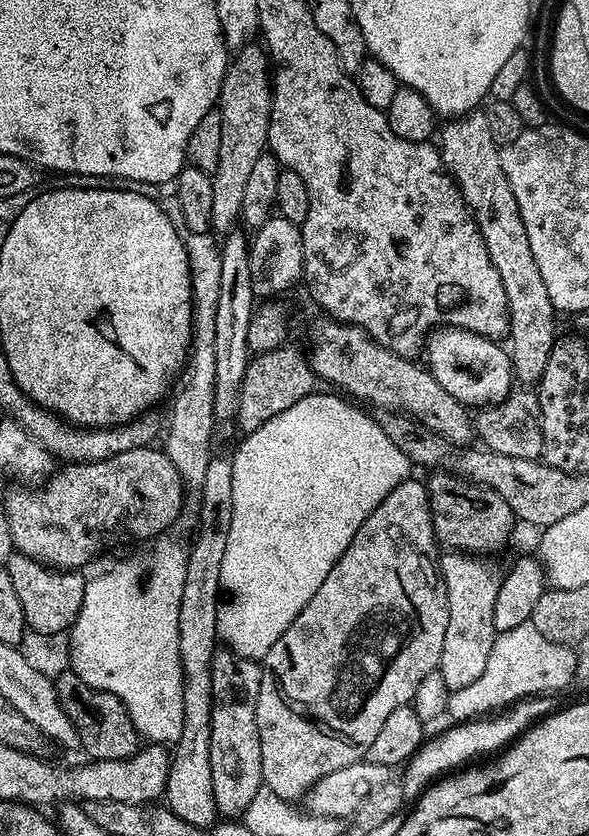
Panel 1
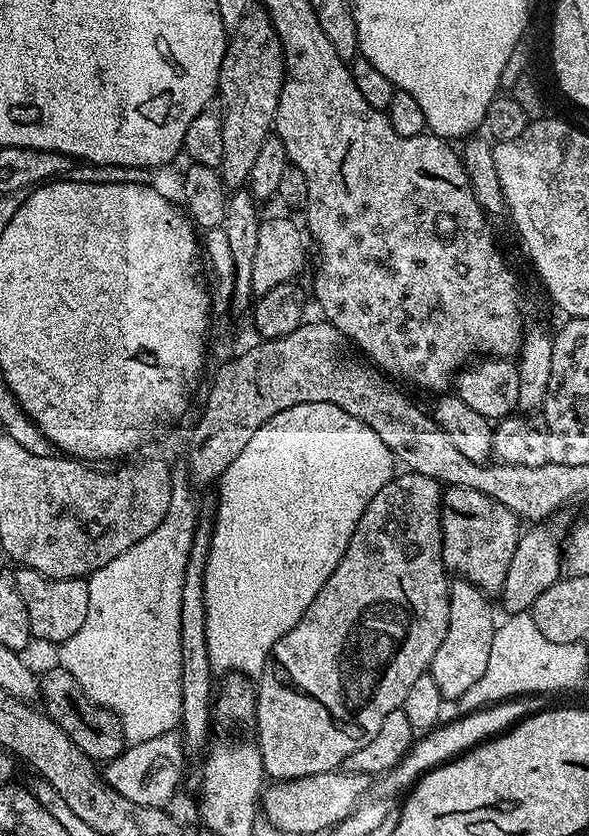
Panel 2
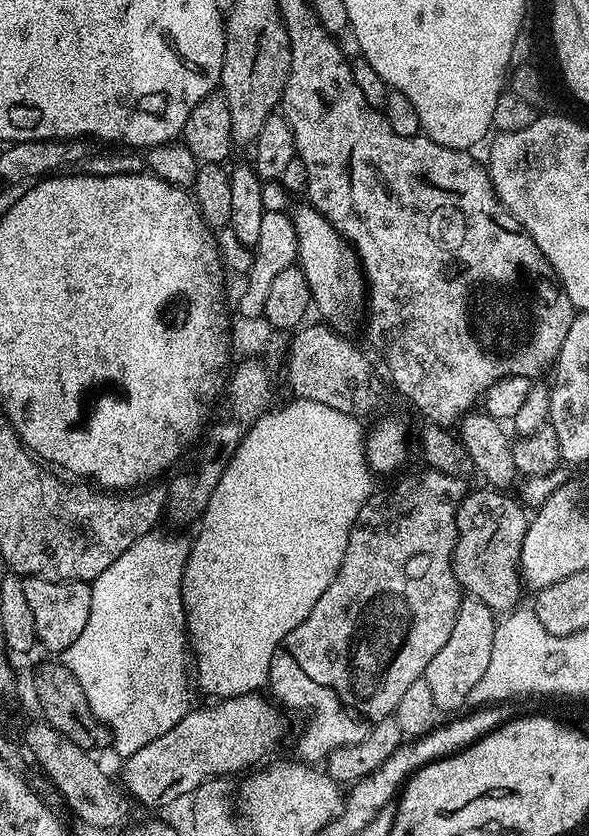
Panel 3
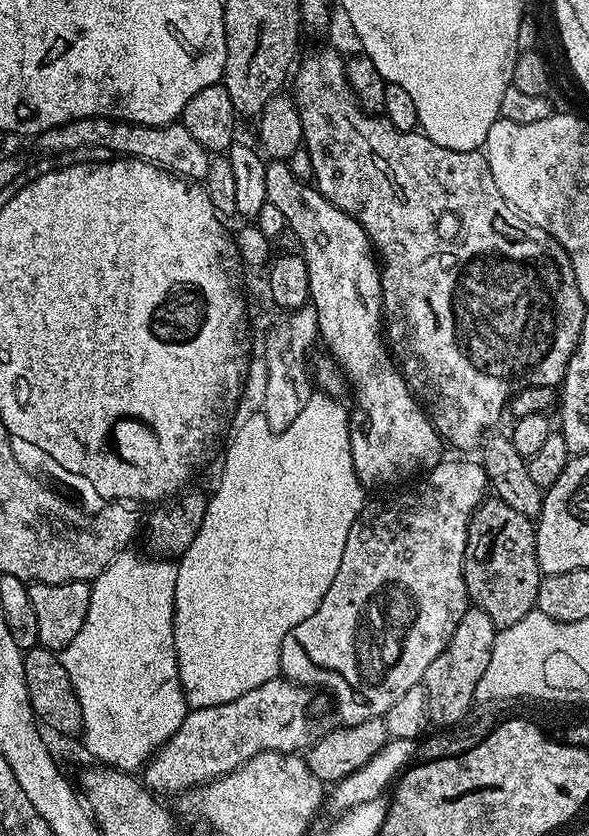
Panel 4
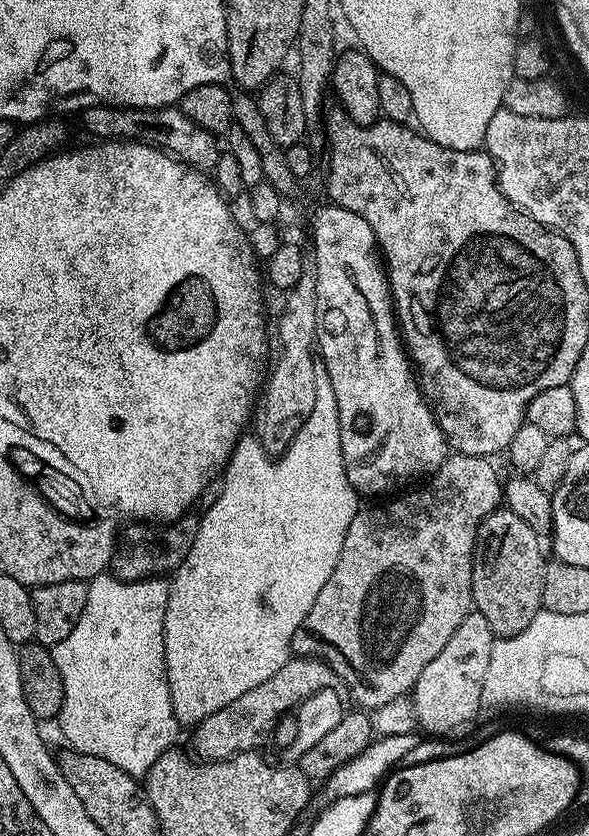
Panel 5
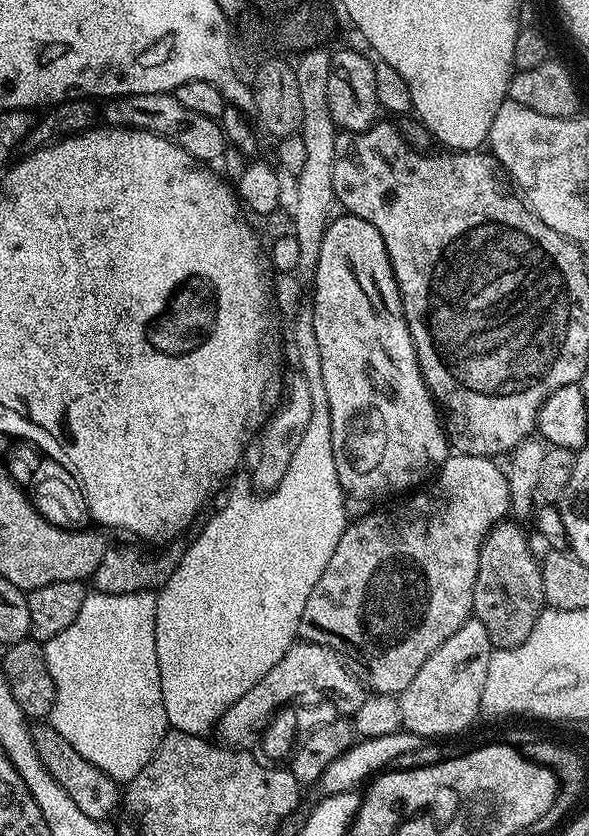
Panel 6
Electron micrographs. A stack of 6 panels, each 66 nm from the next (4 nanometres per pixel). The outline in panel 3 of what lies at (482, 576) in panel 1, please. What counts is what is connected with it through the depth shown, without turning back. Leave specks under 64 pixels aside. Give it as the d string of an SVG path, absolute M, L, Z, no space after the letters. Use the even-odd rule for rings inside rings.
M461 599L454 630L450 630L450 639L442 650L438 650L438 654L434 654L434 658L430 658L430 666L426 666L422 677L434 694L434 706L441 713L456 714L468 704L470 690L474 690L474 686L478 686L478 678L486 674L497 623L497 617L480 600Z

